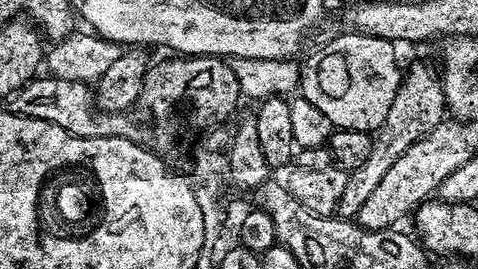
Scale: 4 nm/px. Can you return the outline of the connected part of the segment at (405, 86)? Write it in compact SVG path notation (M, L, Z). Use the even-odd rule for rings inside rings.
M415 62L411 67L406 67L405 73L400 77L397 96L393 96L393 104L389 108L389 116L385 116L385 124L374 131L369 160L361 164L361 168L350 171L345 184L345 193L339 201L338 217L348 220L358 219L361 204L377 188L378 182L393 168L397 161L409 148L409 144L417 144L421 136L433 132L437 124L441 124L447 110L447 102L443 98L443 79L440 71L435 70L427 62Z

